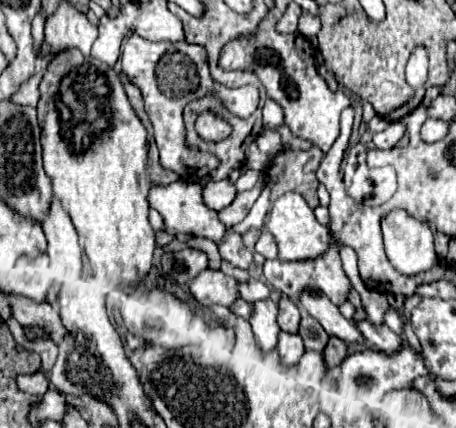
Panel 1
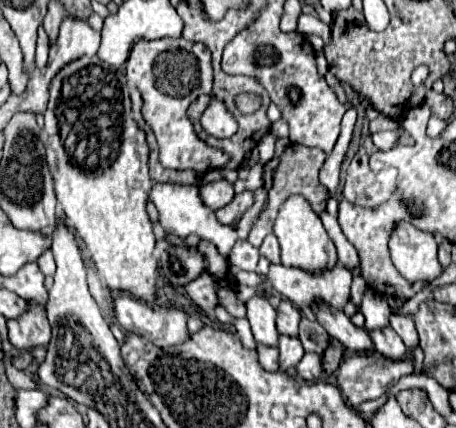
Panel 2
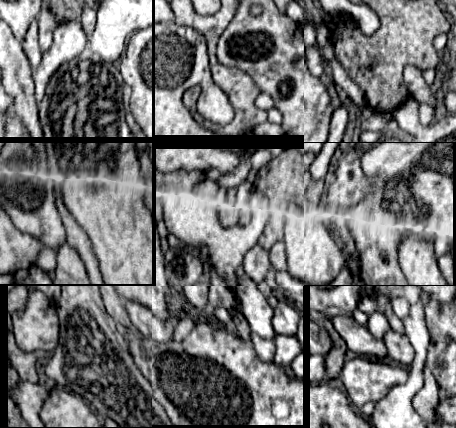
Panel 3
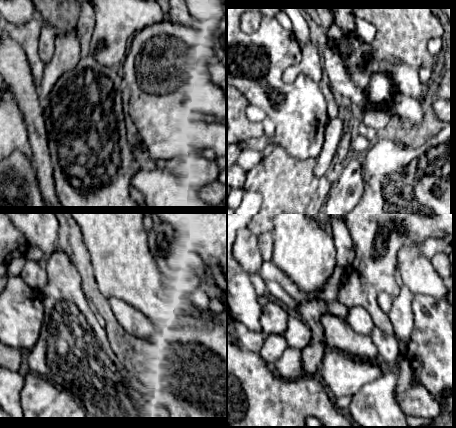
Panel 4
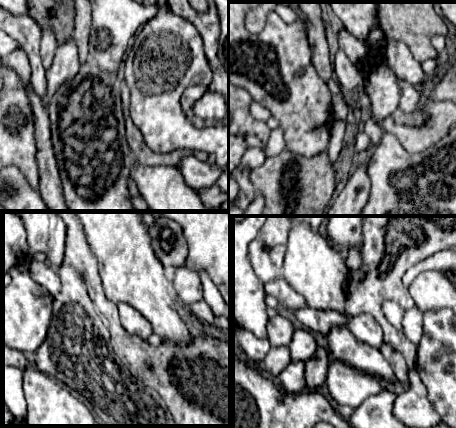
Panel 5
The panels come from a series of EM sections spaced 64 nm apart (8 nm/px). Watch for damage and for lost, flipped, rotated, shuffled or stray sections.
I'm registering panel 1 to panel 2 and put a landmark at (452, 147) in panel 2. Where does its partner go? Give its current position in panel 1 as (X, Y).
(446, 145)

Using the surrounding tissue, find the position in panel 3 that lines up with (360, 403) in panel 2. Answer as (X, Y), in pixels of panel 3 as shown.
(370, 404)

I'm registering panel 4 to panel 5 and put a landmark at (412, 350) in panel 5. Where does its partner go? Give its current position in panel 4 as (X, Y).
(401, 340)

